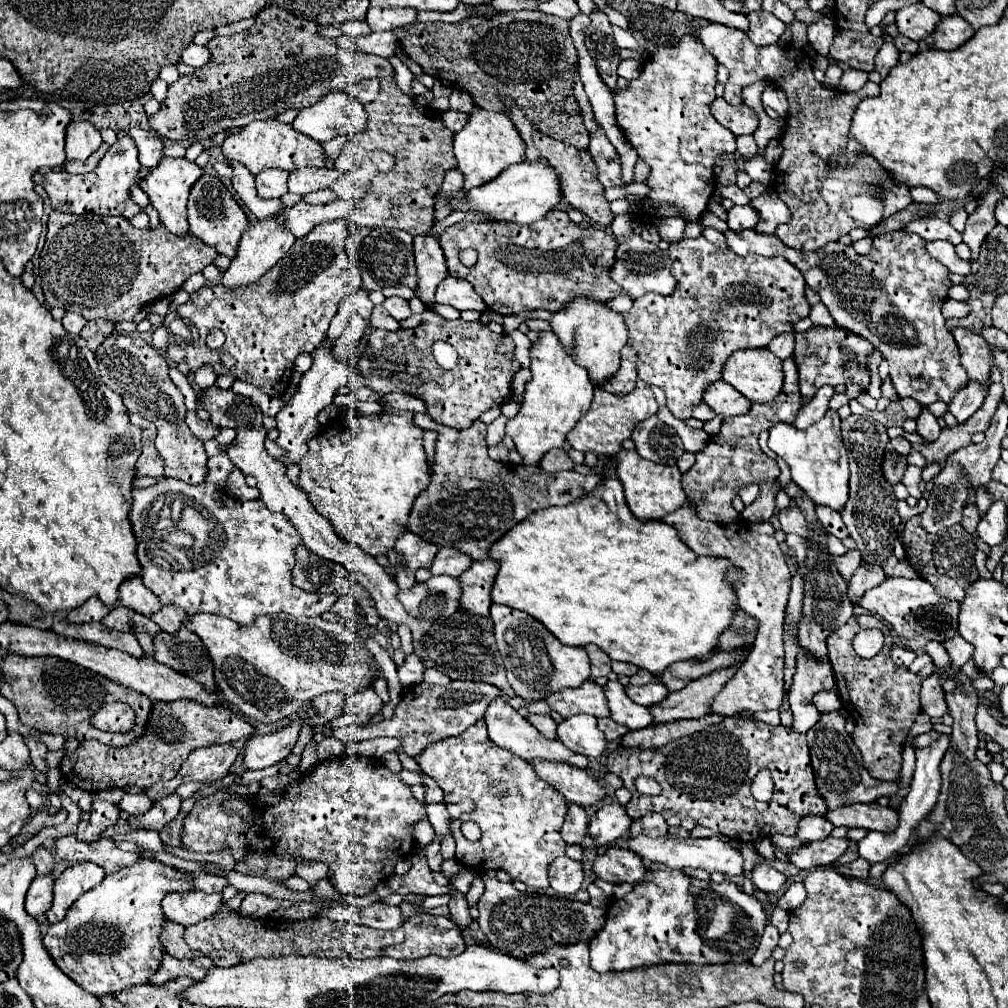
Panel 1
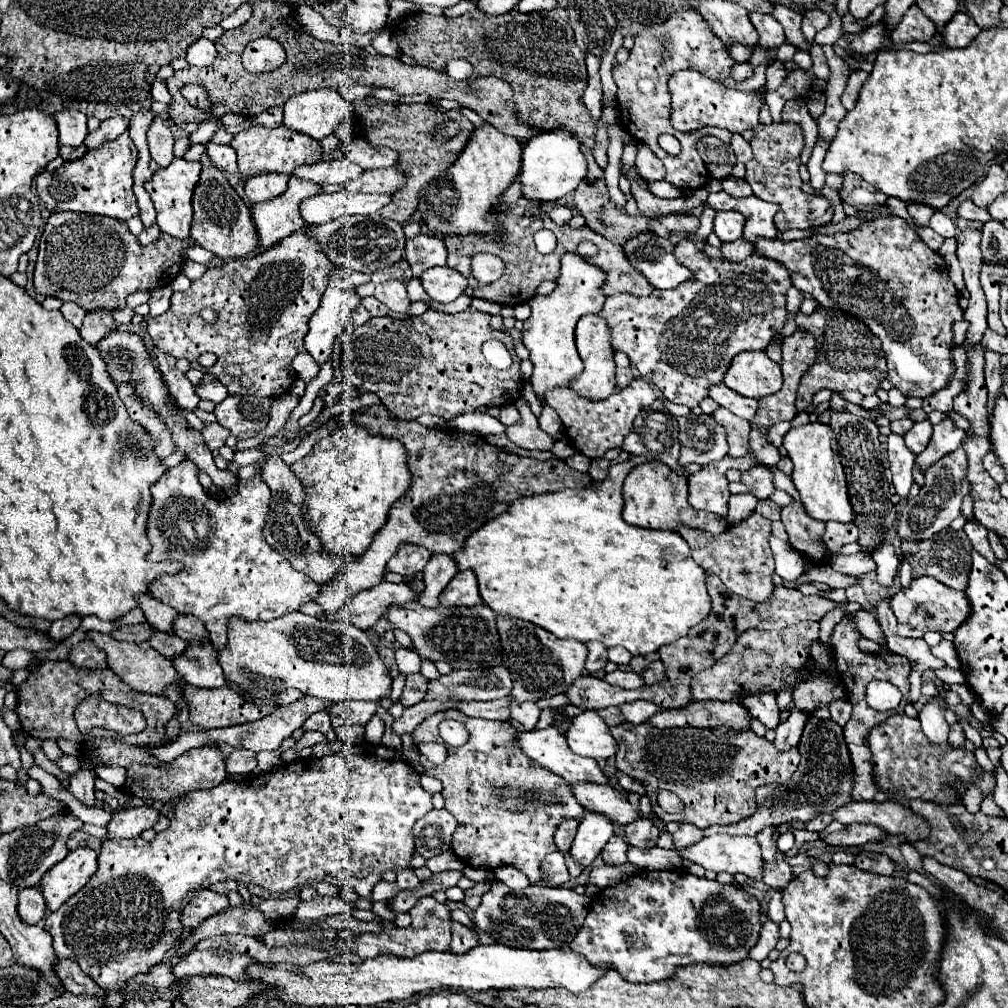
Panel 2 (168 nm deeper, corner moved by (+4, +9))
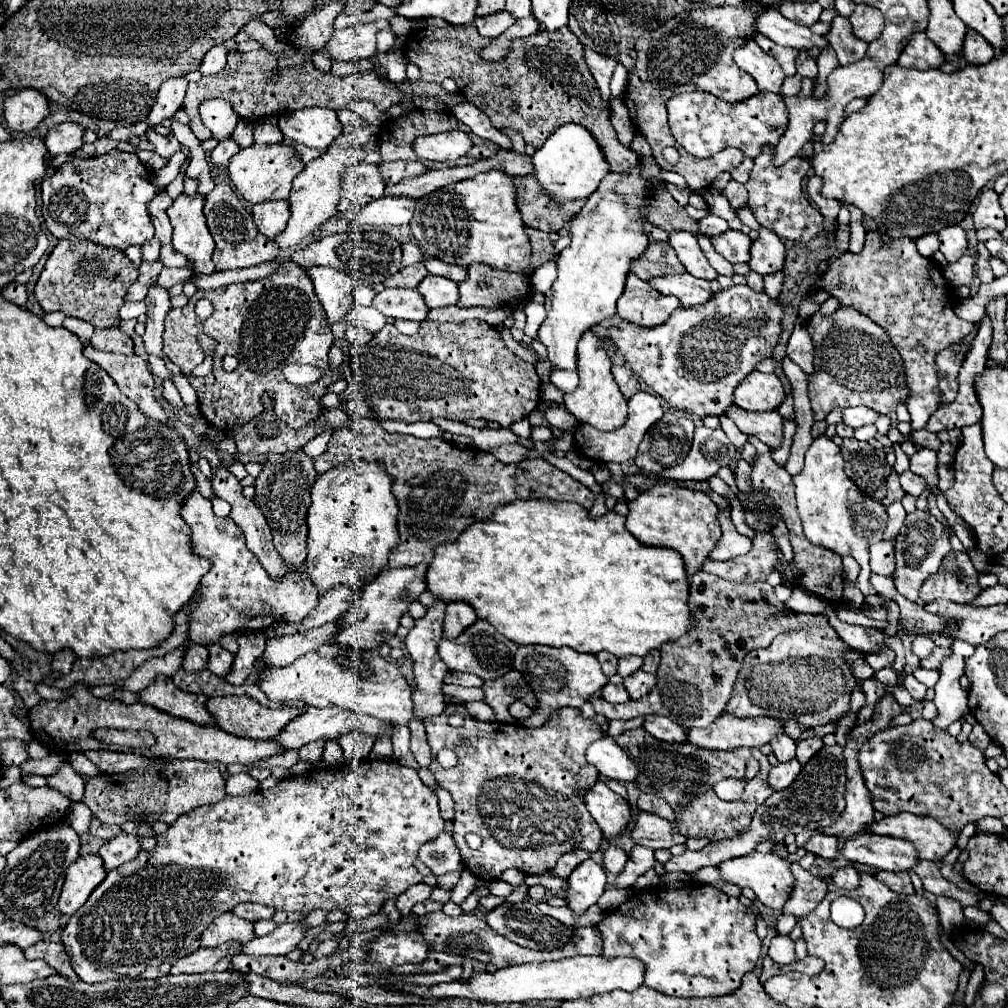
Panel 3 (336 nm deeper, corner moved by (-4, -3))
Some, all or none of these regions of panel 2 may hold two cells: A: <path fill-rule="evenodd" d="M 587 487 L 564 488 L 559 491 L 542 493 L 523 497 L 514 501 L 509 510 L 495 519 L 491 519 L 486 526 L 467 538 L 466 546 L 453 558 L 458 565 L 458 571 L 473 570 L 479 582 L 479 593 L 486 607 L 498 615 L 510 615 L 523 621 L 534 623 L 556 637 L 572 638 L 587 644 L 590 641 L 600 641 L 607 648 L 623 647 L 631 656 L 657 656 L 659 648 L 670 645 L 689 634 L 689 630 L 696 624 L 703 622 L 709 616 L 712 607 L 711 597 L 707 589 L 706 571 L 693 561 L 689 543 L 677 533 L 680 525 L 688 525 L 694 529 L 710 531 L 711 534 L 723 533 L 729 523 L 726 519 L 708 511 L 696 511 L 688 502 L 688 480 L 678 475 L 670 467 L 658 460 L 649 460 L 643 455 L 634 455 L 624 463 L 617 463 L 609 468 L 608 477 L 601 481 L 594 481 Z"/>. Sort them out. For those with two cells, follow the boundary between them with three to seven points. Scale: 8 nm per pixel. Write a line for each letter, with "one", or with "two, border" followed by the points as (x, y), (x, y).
A: two, border (648, 460), (639, 462), (623, 479), (622, 517), (630, 524), (645, 528), (676, 530)

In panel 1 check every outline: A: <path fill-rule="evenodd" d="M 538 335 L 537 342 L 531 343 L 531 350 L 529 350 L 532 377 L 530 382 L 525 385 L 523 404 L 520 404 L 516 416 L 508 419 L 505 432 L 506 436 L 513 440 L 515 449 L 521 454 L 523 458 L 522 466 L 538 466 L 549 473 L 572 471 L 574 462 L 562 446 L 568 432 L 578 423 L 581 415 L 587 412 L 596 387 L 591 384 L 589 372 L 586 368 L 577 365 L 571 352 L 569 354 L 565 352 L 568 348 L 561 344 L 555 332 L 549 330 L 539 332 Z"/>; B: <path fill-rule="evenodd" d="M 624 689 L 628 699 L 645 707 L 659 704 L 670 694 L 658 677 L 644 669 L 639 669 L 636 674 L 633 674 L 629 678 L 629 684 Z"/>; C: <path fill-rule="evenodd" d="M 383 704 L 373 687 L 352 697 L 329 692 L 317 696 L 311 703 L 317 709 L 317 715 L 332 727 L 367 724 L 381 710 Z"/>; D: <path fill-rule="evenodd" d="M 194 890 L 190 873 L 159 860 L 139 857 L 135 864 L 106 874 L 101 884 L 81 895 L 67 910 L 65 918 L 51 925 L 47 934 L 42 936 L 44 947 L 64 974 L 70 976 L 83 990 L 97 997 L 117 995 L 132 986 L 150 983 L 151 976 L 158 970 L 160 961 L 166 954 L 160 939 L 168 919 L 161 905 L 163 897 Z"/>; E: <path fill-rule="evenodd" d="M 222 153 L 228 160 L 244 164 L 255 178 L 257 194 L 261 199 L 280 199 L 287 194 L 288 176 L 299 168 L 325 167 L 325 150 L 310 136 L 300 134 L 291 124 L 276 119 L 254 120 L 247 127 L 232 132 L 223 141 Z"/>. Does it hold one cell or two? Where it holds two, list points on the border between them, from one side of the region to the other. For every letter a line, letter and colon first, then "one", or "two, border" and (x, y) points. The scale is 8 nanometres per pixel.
A: two, border (561, 447), (555, 447), (548, 451), (538, 463), (539, 466)
B: two, border (658, 678), (644, 684), (629, 684)
C: two, border (346, 697), (340, 714), (328, 724)
D: one
E: two, border (288, 173), (280, 168), (270, 167), (261, 170), (254, 177)

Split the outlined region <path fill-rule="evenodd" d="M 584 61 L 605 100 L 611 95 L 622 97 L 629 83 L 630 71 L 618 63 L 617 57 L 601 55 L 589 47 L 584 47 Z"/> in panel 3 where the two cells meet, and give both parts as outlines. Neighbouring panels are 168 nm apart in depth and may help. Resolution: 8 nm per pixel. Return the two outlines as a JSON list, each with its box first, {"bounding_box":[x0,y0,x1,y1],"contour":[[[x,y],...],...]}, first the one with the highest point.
[{"bounding_box":[584,47,618,100],"contour":[[[584,47],[584,61],[597,82],[599,92],[602,93],[605,100],[608,100],[612,95],[609,82],[614,72],[613,69],[618,65],[617,57],[601,55],[589,47]]]},{"bounding_box":[609,63,630,97],"contour":[[[618,63],[613,70],[614,72],[611,75],[609,88],[612,95],[615,97],[622,97],[627,89],[627,83],[629,83],[628,79],[630,78],[630,71],[628,71],[621,63]]]}]

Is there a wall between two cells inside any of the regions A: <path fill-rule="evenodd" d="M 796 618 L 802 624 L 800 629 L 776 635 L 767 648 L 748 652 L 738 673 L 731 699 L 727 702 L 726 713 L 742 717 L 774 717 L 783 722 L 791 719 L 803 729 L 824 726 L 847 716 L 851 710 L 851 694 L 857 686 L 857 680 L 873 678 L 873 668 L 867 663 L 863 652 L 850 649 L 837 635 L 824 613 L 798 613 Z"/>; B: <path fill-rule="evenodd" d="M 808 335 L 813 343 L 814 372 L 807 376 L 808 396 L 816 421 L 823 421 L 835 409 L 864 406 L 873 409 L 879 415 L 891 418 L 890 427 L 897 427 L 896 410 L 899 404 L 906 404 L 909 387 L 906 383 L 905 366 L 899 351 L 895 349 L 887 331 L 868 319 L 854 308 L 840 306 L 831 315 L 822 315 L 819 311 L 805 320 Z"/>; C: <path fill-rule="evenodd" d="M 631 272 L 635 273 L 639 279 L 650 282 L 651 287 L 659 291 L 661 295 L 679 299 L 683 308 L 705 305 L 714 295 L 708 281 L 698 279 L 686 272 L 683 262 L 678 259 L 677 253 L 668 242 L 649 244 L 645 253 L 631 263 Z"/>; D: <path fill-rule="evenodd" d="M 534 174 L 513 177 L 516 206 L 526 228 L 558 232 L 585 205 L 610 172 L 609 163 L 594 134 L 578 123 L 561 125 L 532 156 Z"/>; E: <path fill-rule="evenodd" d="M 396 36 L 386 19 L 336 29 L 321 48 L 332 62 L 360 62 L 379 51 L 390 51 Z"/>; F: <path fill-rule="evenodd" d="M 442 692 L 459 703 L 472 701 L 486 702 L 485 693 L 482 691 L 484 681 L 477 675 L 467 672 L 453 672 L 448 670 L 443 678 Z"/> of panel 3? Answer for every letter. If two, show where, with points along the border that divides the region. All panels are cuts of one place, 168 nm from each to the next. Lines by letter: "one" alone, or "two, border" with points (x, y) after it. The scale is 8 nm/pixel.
A: two, border (850, 649), (844, 656), (850, 662), (853, 675), (857, 679)
B: one
C: two, border (686, 272), (655, 277), (650, 282)
D: two, border (534, 174), (544, 192), (553, 199), (566, 201), (575, 198), (586, 198)
E: two, border (389, 28), (382, 28), (375, 35), (375, 43), (379, 50)
F: two, border (444, 683), (450, 682), (461, 686), (479, 686), (481, 688)

